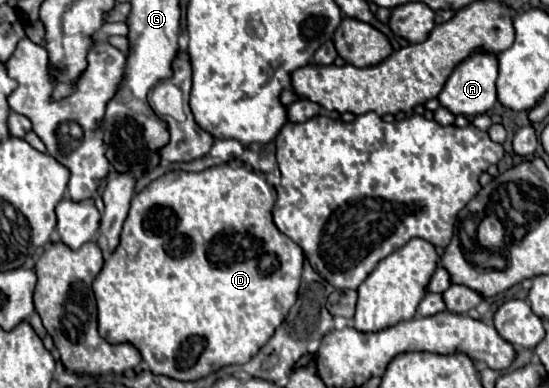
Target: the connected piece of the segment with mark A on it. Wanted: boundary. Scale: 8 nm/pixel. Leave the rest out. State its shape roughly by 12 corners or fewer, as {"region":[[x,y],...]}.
{"region":[[476,52],[438,94],[452,114],[476,116],[496,104],[498,60]]}

